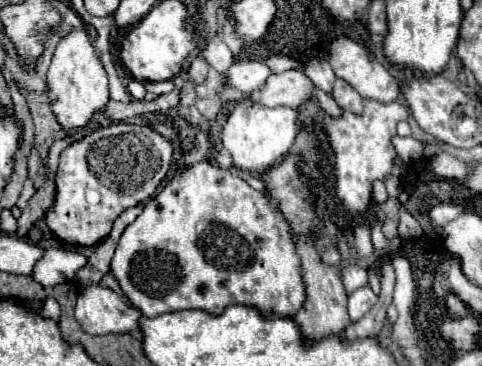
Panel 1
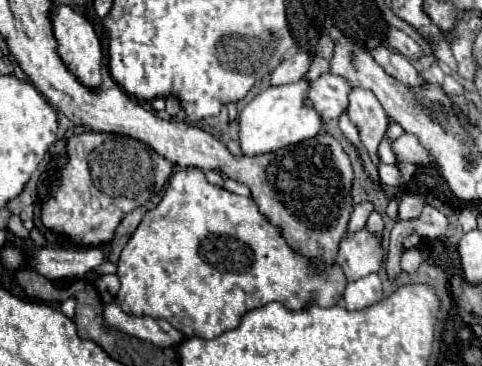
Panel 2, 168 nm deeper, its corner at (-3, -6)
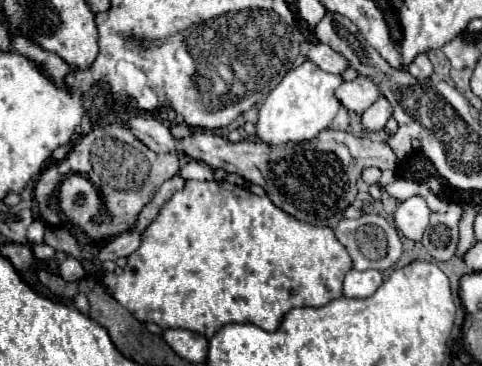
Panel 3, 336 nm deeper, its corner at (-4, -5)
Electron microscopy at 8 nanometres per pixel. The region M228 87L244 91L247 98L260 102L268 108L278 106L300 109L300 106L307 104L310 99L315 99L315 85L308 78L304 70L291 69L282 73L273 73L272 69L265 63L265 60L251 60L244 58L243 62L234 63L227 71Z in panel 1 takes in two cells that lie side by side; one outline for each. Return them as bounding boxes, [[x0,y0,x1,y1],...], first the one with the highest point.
[[225,58,273,94],[246,69,315,109]]

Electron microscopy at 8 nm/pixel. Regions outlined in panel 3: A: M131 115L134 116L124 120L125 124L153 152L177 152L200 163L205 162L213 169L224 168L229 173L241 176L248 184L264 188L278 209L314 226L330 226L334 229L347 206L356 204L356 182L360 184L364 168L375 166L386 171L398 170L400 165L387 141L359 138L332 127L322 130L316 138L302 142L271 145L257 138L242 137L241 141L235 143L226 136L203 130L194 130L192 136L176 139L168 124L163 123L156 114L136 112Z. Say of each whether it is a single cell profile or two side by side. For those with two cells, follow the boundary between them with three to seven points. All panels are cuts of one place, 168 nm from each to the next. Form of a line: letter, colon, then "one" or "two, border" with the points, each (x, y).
A: one

